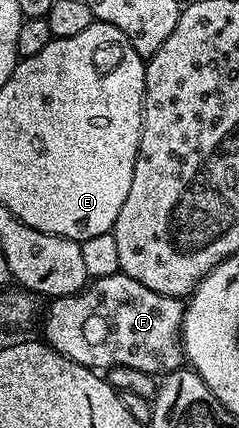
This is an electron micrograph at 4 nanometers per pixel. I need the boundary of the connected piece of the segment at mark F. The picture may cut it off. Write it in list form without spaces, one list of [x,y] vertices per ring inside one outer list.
[[[125,273],[107,275],[90,280],[80,293],[54,297],[45,313],[44,340],[67,359],[94,371],[108,371],[115,367],[135,367],[135,371],[164,375],[182,368],[185,350],[181,343],[181,320],[185,318],[185,305],[176,297],[159,295],[143,283],[135,283]]]

